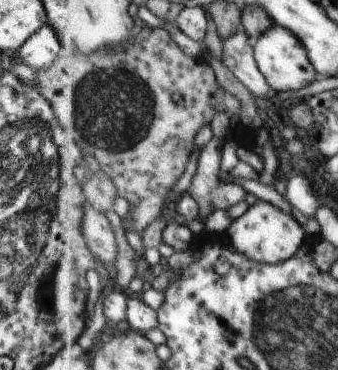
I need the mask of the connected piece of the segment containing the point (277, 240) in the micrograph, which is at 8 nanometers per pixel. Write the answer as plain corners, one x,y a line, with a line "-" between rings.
263,200
250,206
245,214
237,218
231,225
229,234
241,255
267,264
288,262
299,253
309,238
306,226
301,225
294,215
283,211
279,205
271,201

